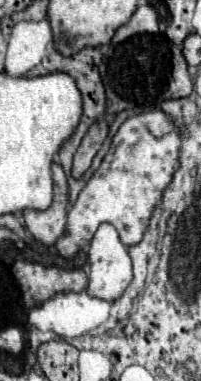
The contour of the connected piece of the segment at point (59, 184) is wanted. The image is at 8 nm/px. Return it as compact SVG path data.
M52 163L54 175L54 201L46 211L24 211L26 229L34 235L36 241L52 245L58 237L64 235L66 227L66 205L68 205L68 183L60 163Z

